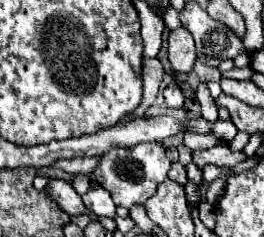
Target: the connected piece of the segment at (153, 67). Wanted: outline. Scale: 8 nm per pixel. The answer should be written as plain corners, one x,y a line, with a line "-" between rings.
144,58
142,62
142,82
144,82
144,98
140,102
140,106
132,112
132,116
128,116
126,120
132,120
132,118
142,118
146,108
152,106
152,102
156,100
156,94
158,94
158,88
160,88
160,82
164,78
164,68
160,64
158,58

